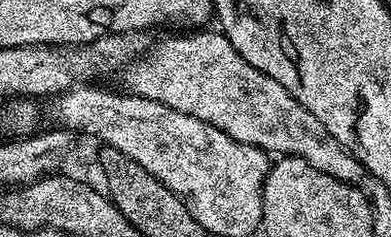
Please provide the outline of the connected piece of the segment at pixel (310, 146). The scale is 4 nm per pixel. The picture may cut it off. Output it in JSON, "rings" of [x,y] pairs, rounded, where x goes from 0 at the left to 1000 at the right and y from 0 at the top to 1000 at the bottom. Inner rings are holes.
{"rings":[[[488,127],[481,152],[442,152],[432,169],[407,169],[368,236],[338,249],[312,274],[312,367],[332,401],[381,414],[432,447],[442,464],[463,464],[463,481],[483,481],[494,498],[514,498],[519,515],[535,515],[586,565],[591,582],[657,616],[685,646],[724,641],[726,662],[770,675],[775,688],[821,717],[834,743],[852,743],[864,759],[900,785],[926,781],[934,759],[928,688],[905,658],[841,549],[831,549],[831,515],[790,481],[708,329],[698,329],[685,304],[650,287],[596,203],[596,177],[575,160],[568,131],[519,135],[529,127]]]}

